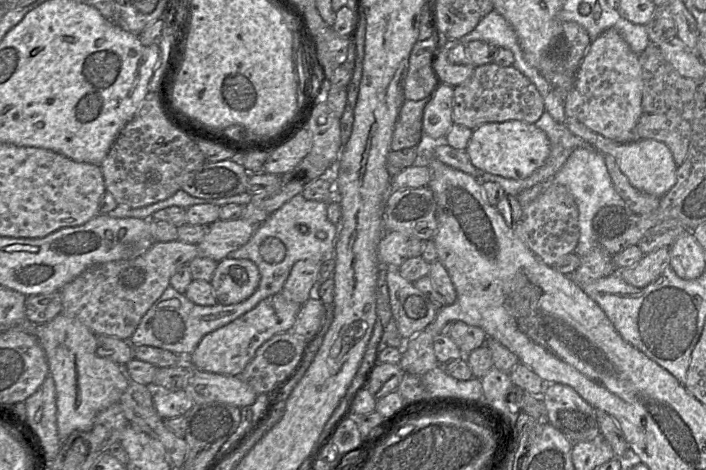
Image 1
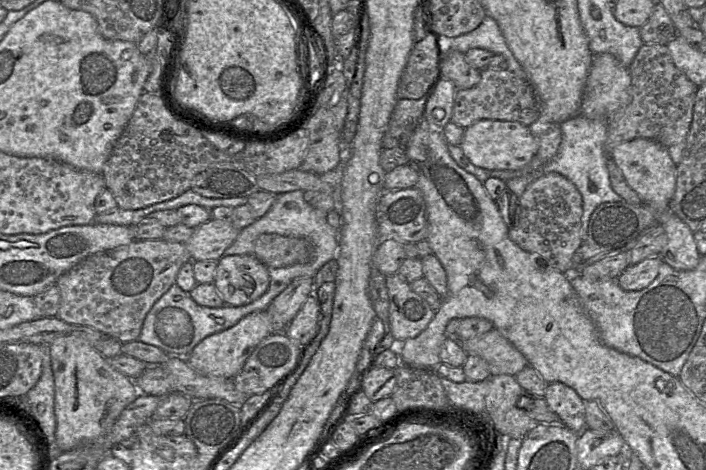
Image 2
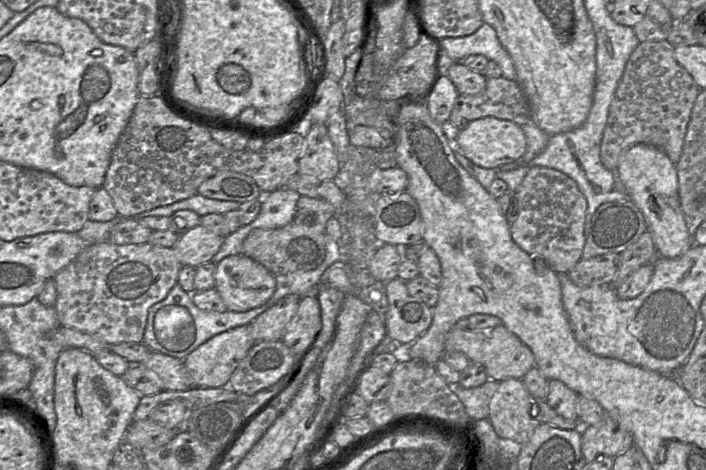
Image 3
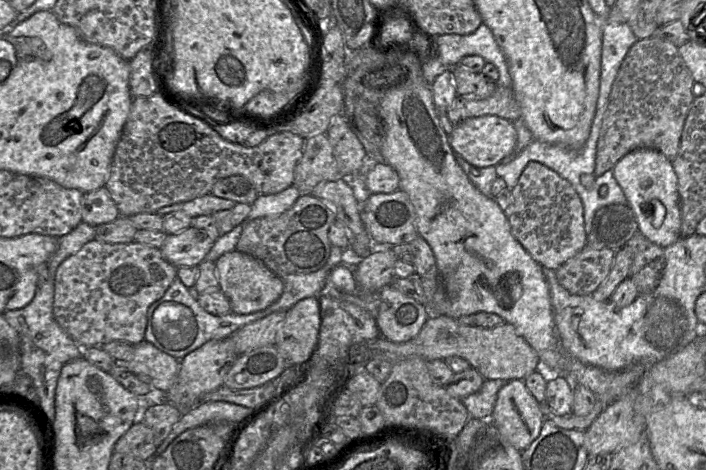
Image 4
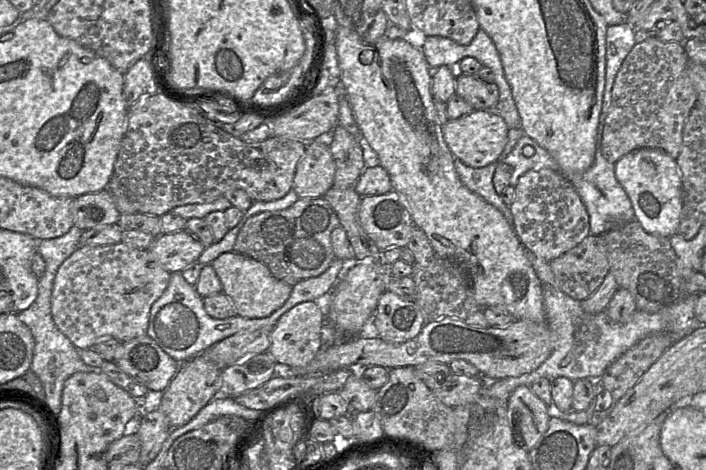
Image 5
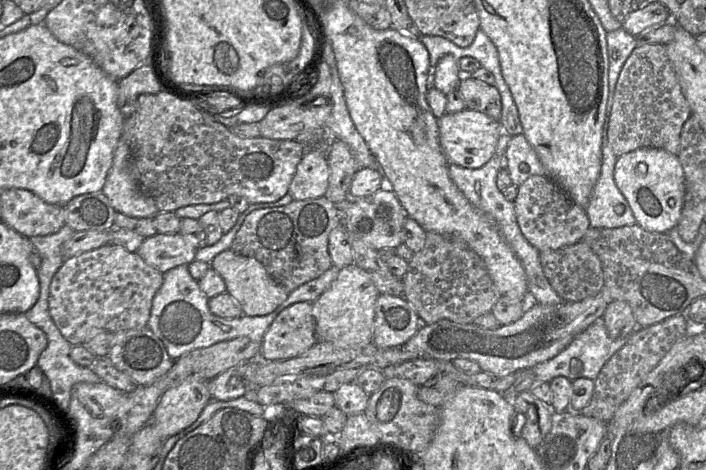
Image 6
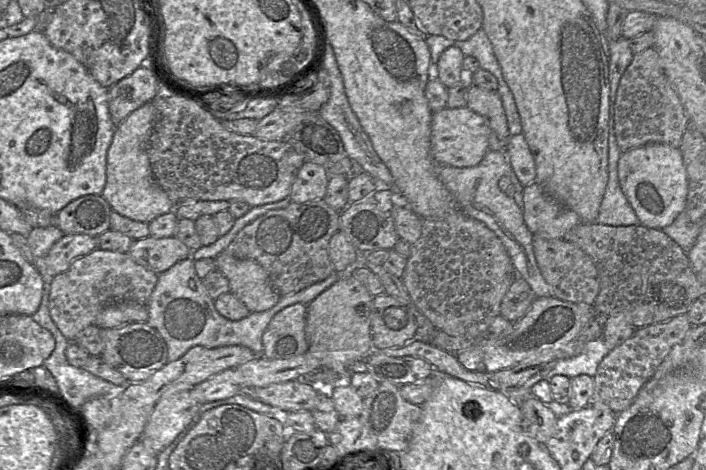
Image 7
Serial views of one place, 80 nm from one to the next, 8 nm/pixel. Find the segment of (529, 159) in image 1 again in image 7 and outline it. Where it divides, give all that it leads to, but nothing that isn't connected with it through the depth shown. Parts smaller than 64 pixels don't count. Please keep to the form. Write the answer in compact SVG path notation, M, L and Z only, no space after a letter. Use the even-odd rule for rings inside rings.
M445 107L432 113L431 154L437 164L471 167L479 164L489 150L488 138L492 129L487 120L468 107Z

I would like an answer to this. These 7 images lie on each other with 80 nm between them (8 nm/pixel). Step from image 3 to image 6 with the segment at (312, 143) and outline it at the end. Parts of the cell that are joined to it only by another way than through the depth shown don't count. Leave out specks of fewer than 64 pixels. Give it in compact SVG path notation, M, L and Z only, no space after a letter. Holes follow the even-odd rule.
M307 149L297 166L288 193L294 200L323 197L329 185L330 170L327 155L314 149Z

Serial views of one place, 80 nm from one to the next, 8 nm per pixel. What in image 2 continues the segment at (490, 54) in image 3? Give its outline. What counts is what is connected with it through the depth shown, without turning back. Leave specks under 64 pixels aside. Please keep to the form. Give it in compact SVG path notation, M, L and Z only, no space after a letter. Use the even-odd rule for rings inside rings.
M486 15L480 25L471 32L446 39L447 52L448 50L456 50L465 54L472 48L481 48L494 55L502 55L507 62L507 70L519 78L527 80L524 69L507 46L497 22L490 16Z

